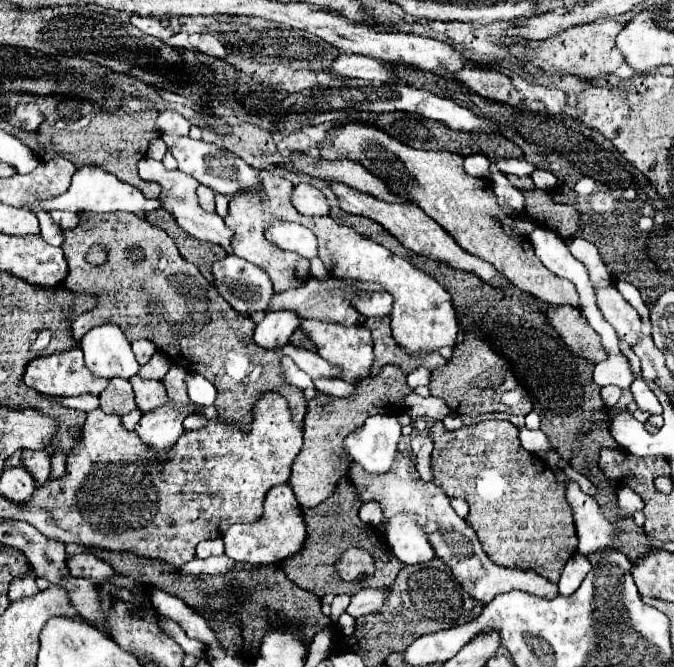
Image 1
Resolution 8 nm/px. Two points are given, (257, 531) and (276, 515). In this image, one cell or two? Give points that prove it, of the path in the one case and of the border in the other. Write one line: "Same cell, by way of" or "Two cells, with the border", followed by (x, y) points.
Same cell, by way of (267, 523)

